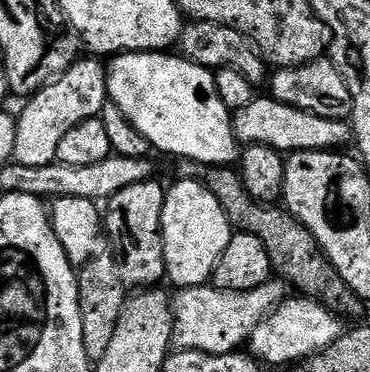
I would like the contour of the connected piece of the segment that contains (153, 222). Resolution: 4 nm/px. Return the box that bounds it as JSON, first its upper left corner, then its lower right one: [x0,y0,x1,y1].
[105,179,167,291]

